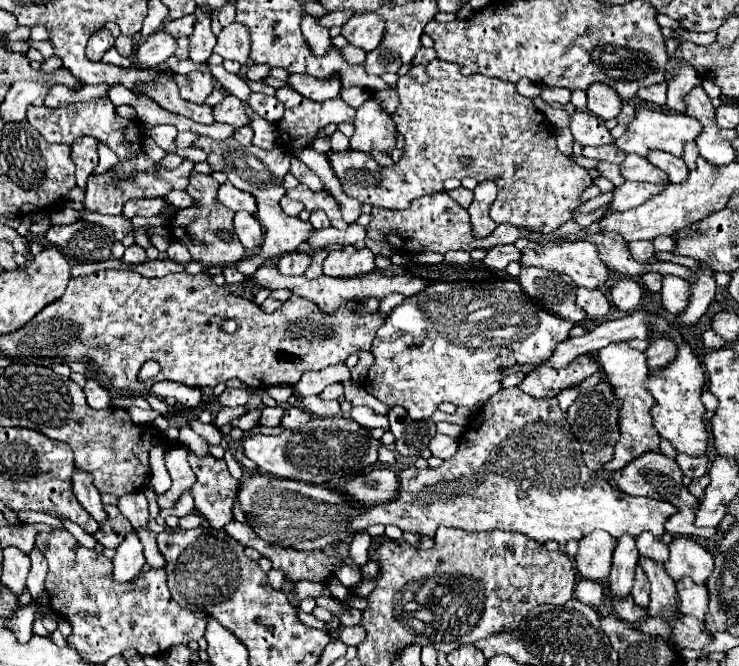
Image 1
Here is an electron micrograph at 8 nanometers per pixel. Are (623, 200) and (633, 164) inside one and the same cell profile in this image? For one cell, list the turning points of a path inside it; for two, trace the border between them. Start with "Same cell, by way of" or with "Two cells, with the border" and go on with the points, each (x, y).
Two cells, with the border (625, 181), (640, 181), (652, 184), (661, 184), (662, 182), (669, 181)

